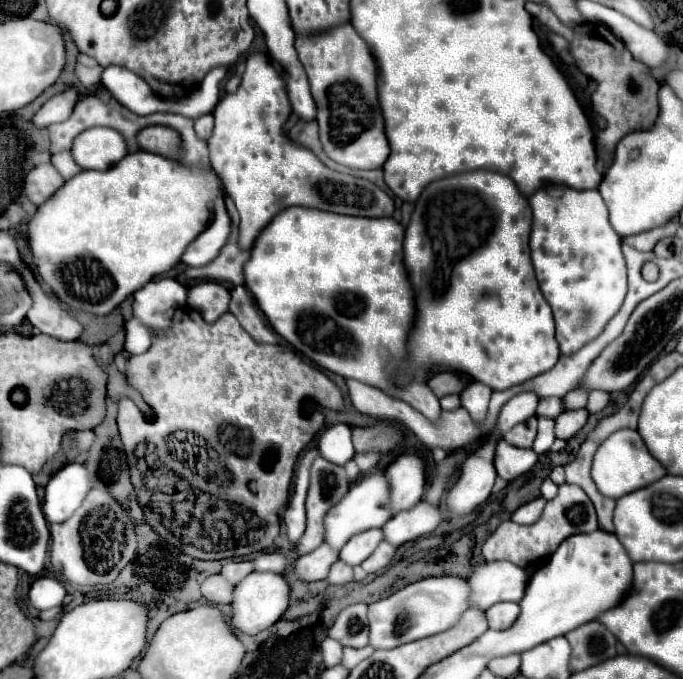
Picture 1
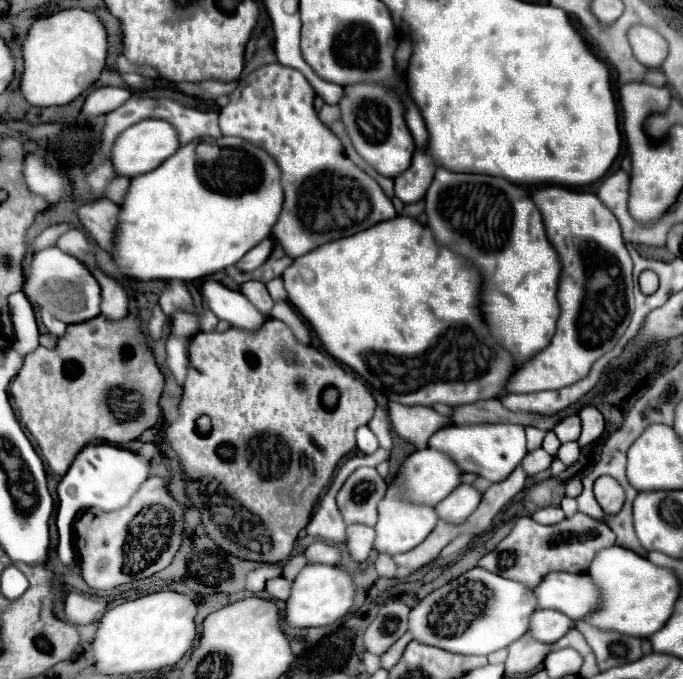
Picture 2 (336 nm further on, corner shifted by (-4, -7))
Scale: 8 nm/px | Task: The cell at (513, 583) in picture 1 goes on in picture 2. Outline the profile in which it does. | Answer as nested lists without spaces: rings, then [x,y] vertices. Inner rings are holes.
[[[552,573],[534,589],[534,593],[540,609],[558,609],[574,621],[584,619],[588,611],[596,611],[596,603],[600,603],[600,591],[596,591],[596,585],[586,573]]]

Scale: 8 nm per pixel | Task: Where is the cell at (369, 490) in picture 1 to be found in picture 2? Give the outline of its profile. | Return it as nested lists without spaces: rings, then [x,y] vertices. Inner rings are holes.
[[[428,447],[428,449],[420,449],[412,453],[402,463],[396,475],[396,481],[400,483],[400,489],[408,501],[436,505],[440,503],[440,499],[444,499],[448,493],[452,493],[462,483],[462,471],[460,467],[456,467],[456,463],[452,463],[452,459],[448,459],[448,455],[442,455],[442,451],[432,451]]]

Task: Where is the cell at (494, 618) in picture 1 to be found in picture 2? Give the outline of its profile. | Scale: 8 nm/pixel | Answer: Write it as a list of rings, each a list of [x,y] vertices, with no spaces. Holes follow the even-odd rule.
[[[540,609],[532,615],[530,635],[534,635],[542,643],[556,643],[570,629],[574,629],[574,621],[556,609]]]

